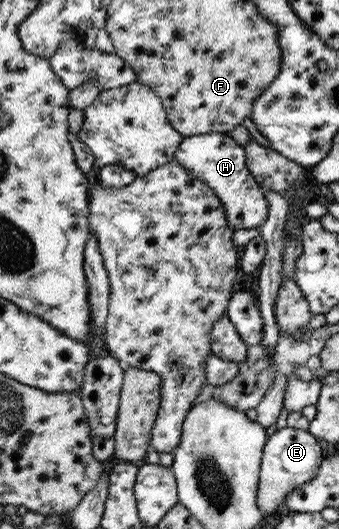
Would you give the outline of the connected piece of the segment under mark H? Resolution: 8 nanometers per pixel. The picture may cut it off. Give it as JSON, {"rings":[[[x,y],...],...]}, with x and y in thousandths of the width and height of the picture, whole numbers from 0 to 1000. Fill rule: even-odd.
{"rings":[[[625,250],[572,257],[540,257],[516,301],[575,335],[599,340],[649,371],[670,401],[676,425],[696,435],[767,431],[788,416],[794,386],[782,363],[767,355],[726,310],[720,276],[690,267],[673,251]]]}

